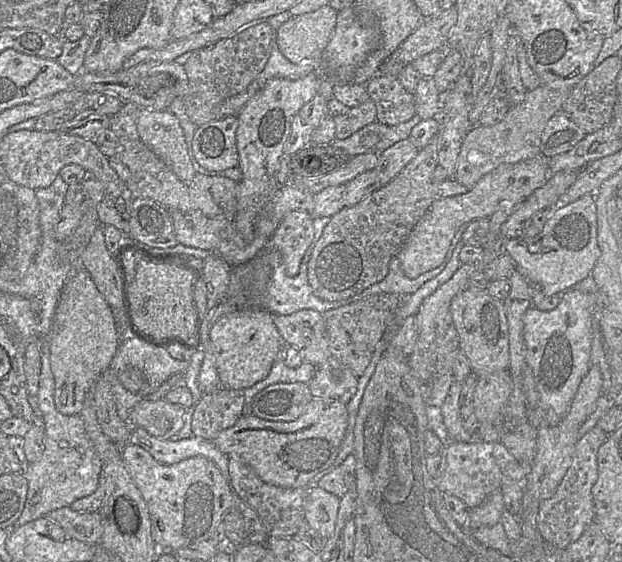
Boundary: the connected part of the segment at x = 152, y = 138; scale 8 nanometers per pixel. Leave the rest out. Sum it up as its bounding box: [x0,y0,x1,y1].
[137,108,197,181]

